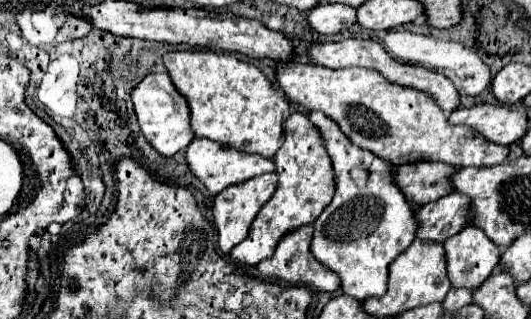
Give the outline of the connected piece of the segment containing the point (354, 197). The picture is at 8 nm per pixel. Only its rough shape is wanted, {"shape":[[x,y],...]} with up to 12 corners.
{"shape":[[325,113],[337,193],[311,251],[361,301],[415,239],[393,163]]}

